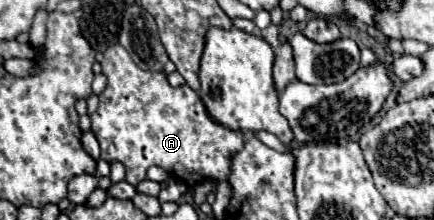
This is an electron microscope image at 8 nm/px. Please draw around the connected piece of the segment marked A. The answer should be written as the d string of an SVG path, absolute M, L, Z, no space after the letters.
M113 44L103 52L103 74L107 76L107 86L99 94L99 108L91 114L91 130L95 138L99 140L101 146L101 158L107 162L119 160L127 176L125 180L133 186L137 186L141 180L145 180L145 174L151 166L159 166L167 172L177 170L177 178L185 180L187 184L195 186L203 180L227 180L229 176L229 156L237 150L243 148L245 136L241 132L231 132L223 128L221 124L213 122L207 112L203 102L199 100L197 92L191 90L189 86L179 86L173 88L169 86L165 72L147 72L141 70L127 50L121 44Z

